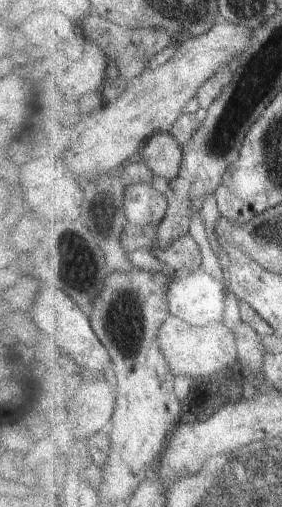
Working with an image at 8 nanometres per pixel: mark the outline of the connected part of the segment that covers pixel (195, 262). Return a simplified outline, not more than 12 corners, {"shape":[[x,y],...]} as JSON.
{"shape":[[190,234],[150,252],[177,272],[202,266],[202,252]]}

